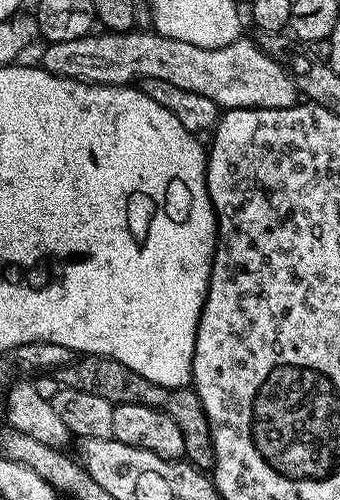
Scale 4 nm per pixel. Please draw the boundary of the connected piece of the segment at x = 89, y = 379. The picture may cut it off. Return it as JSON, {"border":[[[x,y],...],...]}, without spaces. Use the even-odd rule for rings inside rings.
{"border":[[[96,353],[76,356],[69,364],[54,370],[53,374],[64,389],[85,391],[88,395],[97,395],[100,399],[109,399],[109,403],[114,406],[137,403],[141,407],[153,407],[157,411],[169,415],[169,419],[173,419],[173,423],[177,423],[177,427],[181,430],[181,436],[185,438],[183,457],[190,461],[196,469],[207,471],[214,466],[215,452],[213,451],[213,435],[209,427],[209,419],[205,415],[205,407],[201,407],[201,399],[195,394],[194,388],[161,387],[161,383],[153,383],[153,379],[145,379],[145,375],[137,375],[137,371],[133,371],[133,367],[125,367],[125,363],[117,363],[117,359],[102,357]]]}

